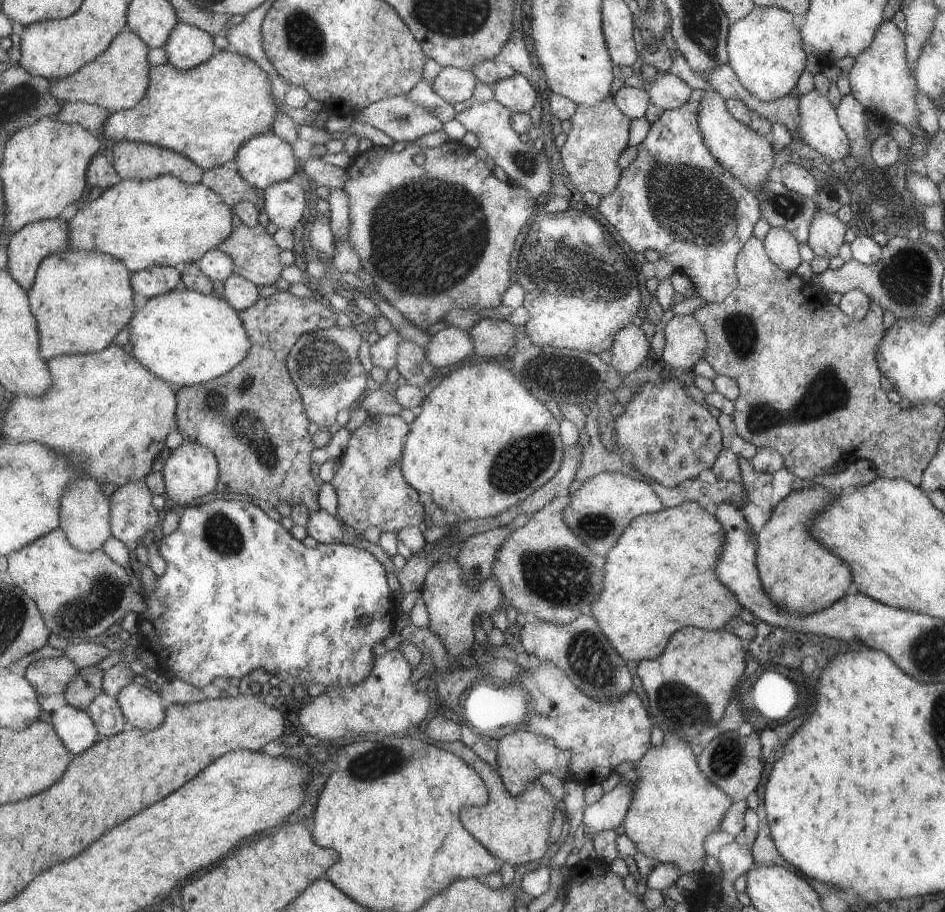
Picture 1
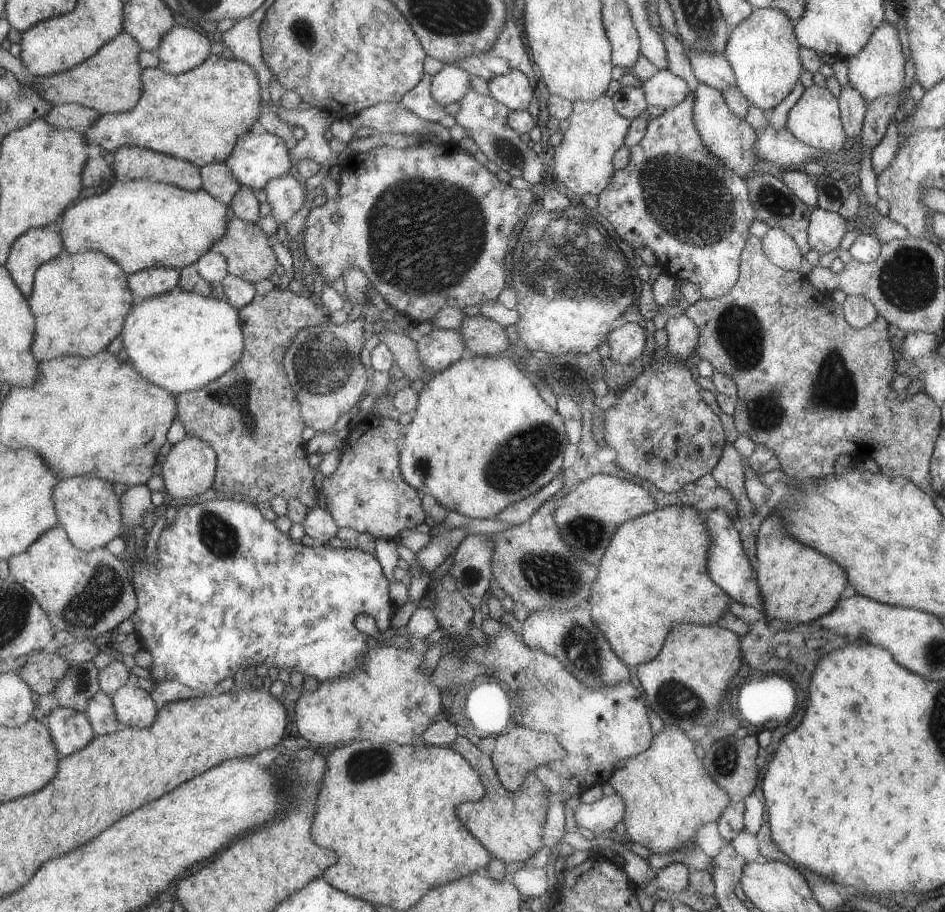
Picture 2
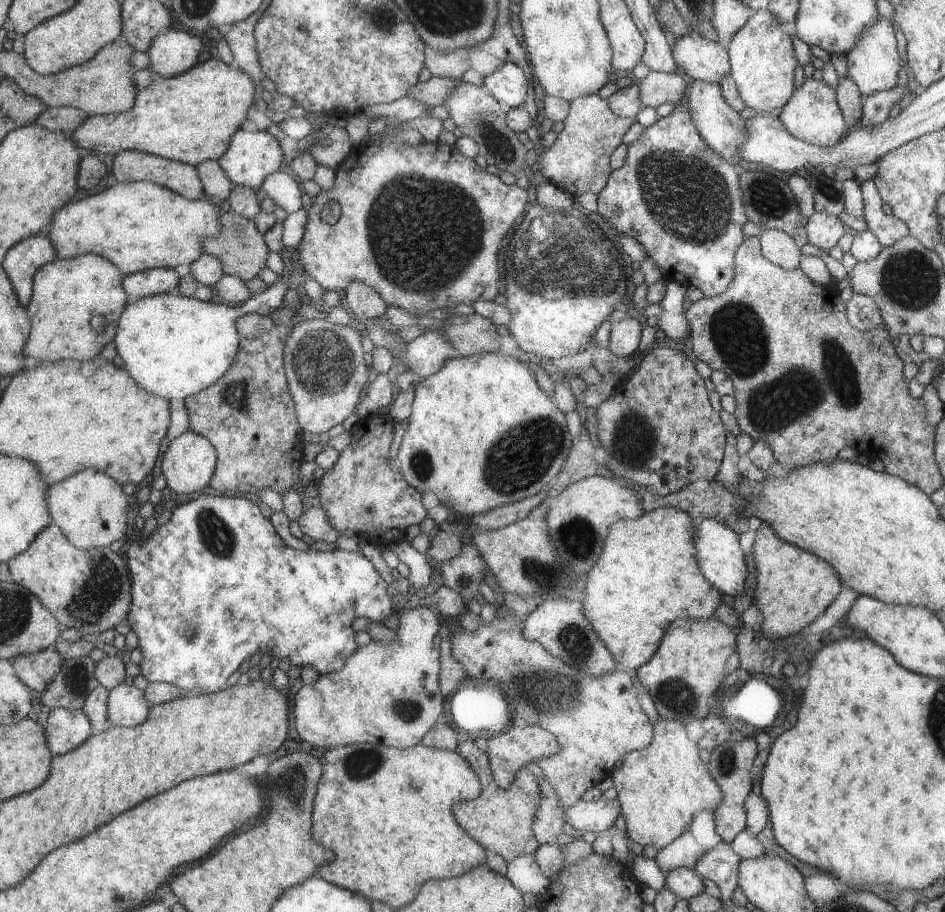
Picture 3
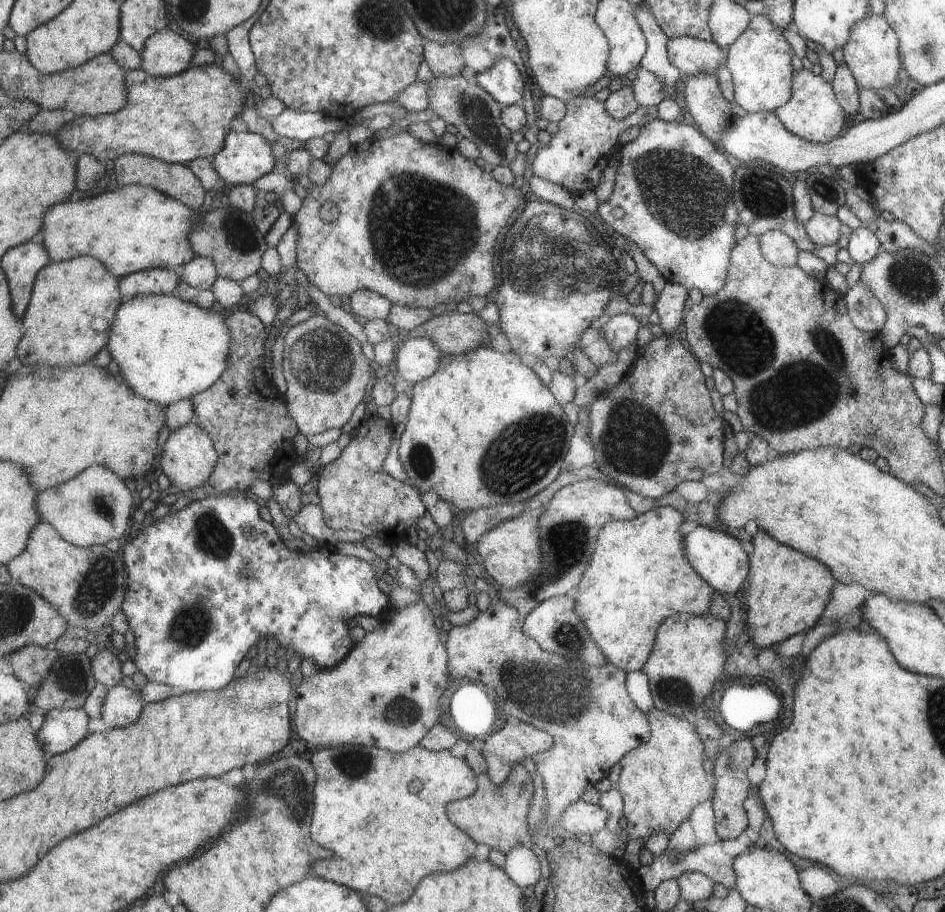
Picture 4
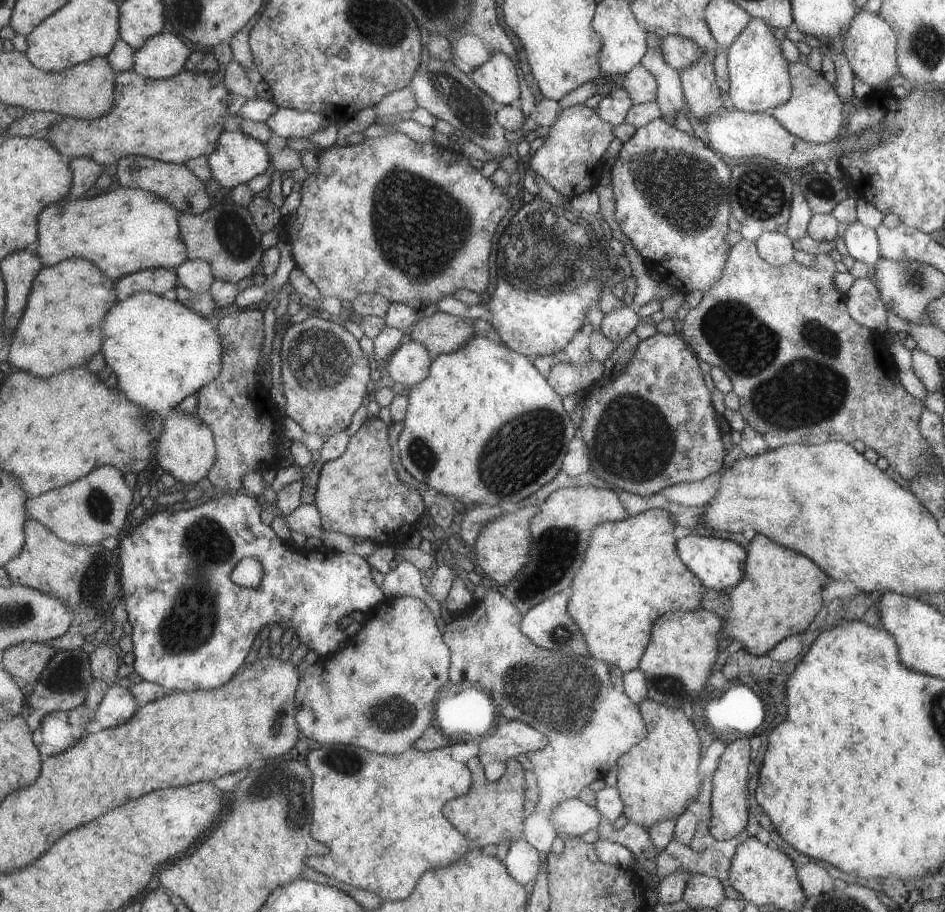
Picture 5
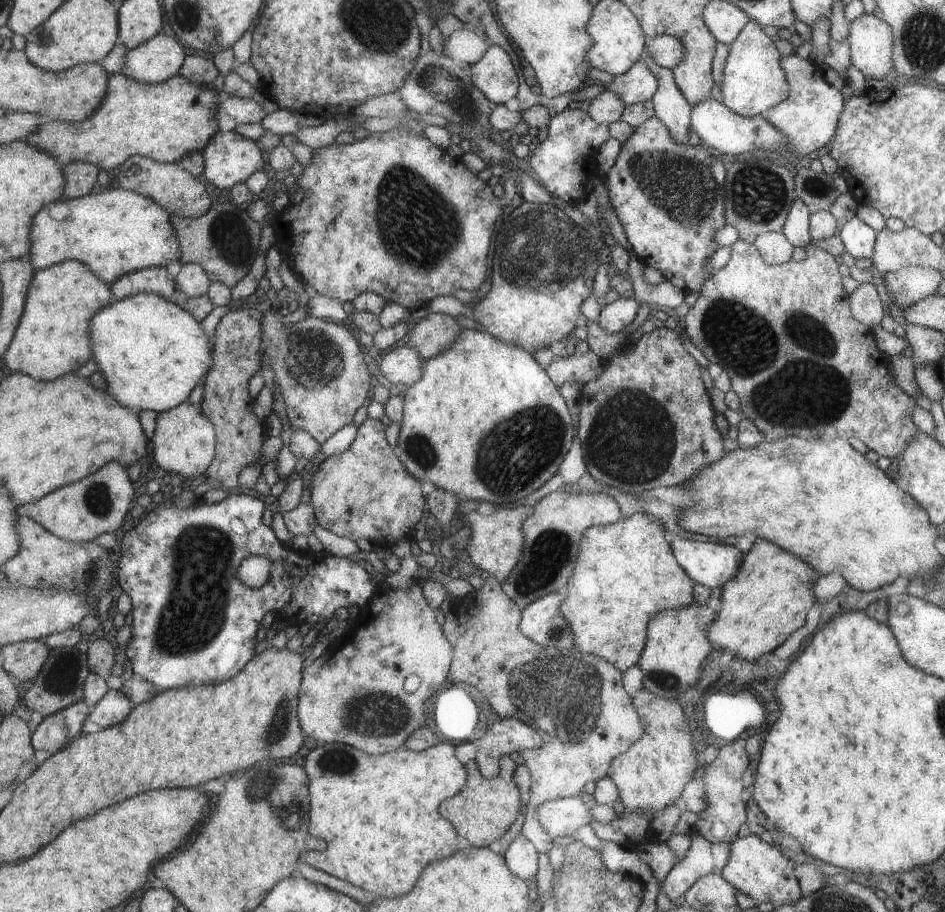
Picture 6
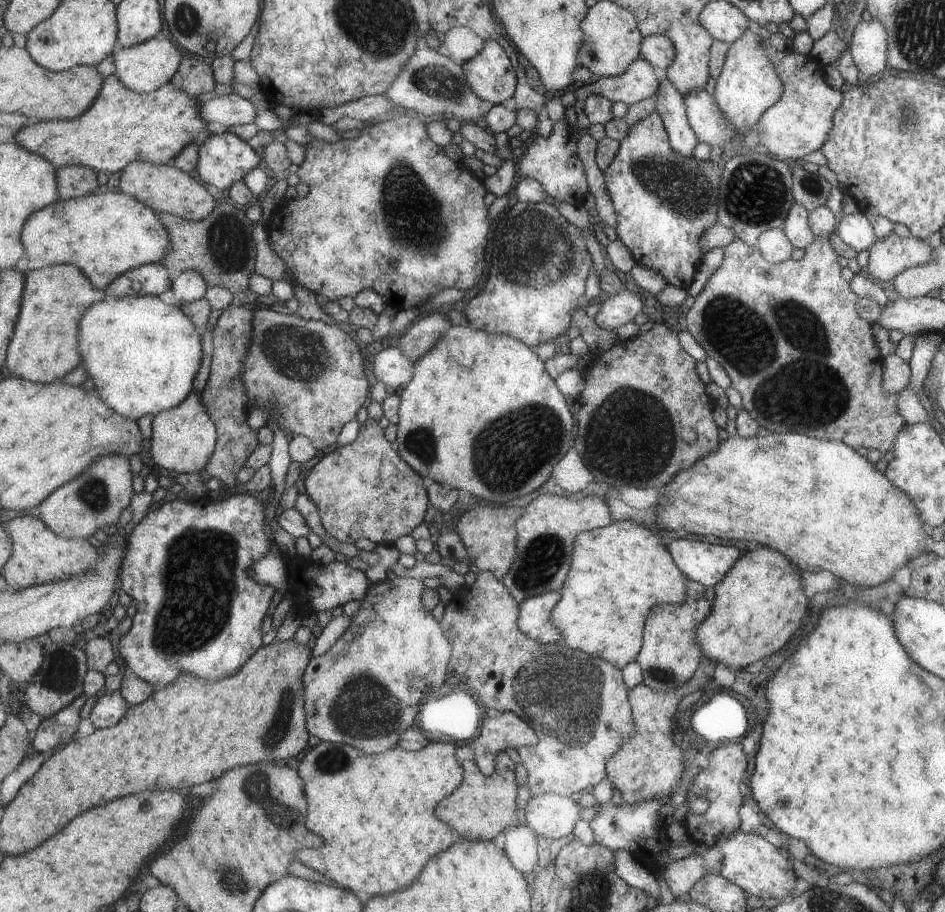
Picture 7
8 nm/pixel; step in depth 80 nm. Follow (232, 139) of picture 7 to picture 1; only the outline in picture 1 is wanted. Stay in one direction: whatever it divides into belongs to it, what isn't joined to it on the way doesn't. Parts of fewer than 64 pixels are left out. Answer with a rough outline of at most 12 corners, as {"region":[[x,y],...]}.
{"region":[[272,132],[247,140],[233,163],[263,191],[295,178],[293,146]]}

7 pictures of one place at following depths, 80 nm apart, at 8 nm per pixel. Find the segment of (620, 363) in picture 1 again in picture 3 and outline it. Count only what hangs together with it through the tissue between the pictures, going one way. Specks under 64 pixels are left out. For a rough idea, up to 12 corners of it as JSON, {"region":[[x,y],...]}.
{"region":[[634,318],[613,322],[607,349],[626,361],[639,344]]}

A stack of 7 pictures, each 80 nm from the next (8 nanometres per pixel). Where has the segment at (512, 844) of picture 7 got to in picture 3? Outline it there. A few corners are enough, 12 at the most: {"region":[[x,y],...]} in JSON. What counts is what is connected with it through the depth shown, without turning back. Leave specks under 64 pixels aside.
{"region":[[533,855],[516,856],[506,877],[523,894],[545,892],[551,879]]}

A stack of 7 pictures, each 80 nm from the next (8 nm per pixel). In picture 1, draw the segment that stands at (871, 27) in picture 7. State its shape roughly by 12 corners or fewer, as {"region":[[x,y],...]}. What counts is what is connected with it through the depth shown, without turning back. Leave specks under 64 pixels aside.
{"region":[[883,22],[845,74],[867,112],[913,137],[916,84],[901,32]]}

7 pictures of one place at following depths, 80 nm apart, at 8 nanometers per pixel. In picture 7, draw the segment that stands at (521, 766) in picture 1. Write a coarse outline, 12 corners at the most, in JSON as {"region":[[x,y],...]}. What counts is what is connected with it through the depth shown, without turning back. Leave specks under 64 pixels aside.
{"region":[[511,711],[488,717],[466,742],[483,774],[498,754],[530,747],[538,735]]}

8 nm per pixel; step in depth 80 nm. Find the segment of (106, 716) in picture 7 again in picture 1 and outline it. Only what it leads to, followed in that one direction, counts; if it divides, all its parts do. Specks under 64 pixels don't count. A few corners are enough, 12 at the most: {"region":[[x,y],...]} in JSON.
{"region":[[129,684],[117,702],[130,728],[156,730],[166,719],[163,697]]}

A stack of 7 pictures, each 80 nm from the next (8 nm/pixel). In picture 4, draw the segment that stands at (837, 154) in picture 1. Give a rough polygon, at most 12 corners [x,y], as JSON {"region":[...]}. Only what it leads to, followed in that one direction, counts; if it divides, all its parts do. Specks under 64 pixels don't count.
{"region":[[813,70],[794,74],[791,98],[773,110],[812,143],[837,139],[843,109]]}

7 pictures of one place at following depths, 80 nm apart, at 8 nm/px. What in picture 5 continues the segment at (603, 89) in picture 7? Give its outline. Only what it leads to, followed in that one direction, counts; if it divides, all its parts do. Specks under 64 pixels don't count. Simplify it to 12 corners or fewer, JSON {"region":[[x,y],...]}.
{"region":[[641,62],[620,86],[632,104],[654,101],[657,81]]}

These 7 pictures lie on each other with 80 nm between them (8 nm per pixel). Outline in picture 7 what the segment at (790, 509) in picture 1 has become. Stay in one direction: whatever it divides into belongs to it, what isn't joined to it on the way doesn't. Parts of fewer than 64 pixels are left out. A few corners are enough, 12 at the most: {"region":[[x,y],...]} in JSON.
{"region":[[767,546],[744,553],[699,624],[705,657],[741,670],[779,650],[807,598]]}

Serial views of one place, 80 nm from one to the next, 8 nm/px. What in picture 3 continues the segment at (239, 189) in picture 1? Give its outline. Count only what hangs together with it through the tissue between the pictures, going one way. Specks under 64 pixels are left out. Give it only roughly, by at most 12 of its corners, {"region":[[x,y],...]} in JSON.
{"region":[[222,164],[196,165],[207,196],[227,200],[237,186]]}

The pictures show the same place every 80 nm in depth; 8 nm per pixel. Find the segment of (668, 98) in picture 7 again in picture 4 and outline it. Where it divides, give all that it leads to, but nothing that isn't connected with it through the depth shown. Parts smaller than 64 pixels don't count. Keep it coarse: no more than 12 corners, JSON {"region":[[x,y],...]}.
{"region":[[643,1],[634,17],[646,37],[641,69],[663,82],[673,98],[683,76],[669,62],[668,38]]}

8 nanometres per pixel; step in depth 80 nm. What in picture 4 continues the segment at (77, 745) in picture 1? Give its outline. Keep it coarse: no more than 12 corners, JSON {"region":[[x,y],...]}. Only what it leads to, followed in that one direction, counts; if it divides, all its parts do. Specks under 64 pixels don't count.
{"region":[[84,709],[45,713],[38,739],[54,757],[89,735]]}

